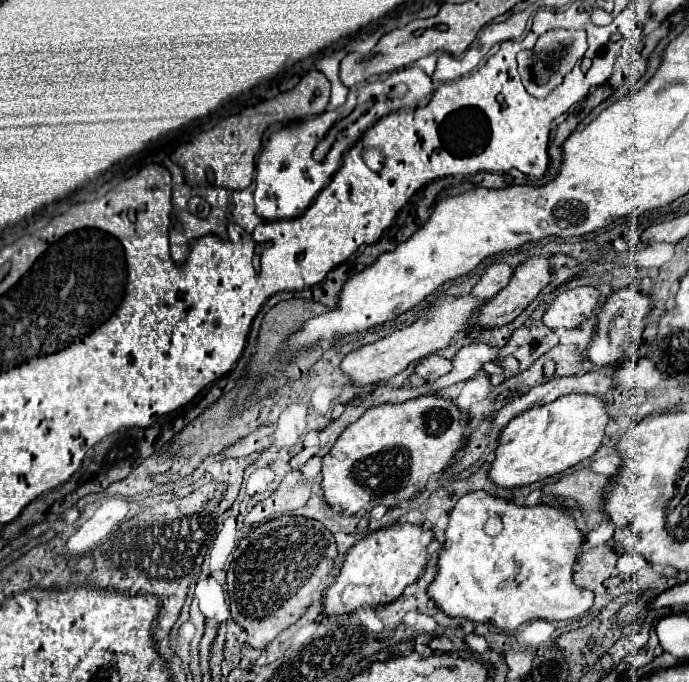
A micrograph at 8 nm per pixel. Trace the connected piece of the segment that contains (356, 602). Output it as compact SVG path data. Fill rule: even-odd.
M393 523L369 533L345 555L341 573L327 589L325 615L345 615L363 605L377 607L395 601L407 585L419 579L419 573L425 569L427 547L431 541L431 529L425 529L421 523Z

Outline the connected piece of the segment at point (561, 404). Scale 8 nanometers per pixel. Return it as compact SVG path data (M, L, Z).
M563 395L553 403L527 409L503 429L489 477L501 487L523 487L557 475L589 459L599 449L609 421L607 401L601 395Z

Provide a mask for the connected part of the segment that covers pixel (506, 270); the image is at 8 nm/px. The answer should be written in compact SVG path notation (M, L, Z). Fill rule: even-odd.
M495 263L495 265L491 265L485 271L483 279L473 287L475 297L483 297L487 301L493 299L503 287L507 287L507 283L513 277L513 271L515 269L511 265L507 265L507 263Z

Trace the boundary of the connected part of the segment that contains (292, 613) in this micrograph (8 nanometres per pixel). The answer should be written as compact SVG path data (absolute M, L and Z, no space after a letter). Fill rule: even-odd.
M277 517L259 527L255 527L247 537L243 537L233 553L233 563L227 571L227 593L231 617L247 631L247 645L255 649L265 649L281 631L297 623L313 603L313 597L323 589L333 561L337 557L337 545L329 529L319 521L307 517Z

